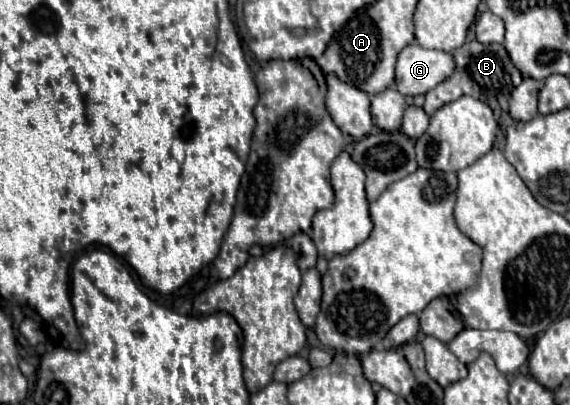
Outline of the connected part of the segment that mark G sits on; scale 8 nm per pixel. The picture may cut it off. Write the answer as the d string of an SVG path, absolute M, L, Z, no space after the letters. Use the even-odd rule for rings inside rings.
M411 43L397 57L395 87L401 95L425 95L447 79L451 71L455 71L455 61L449 53Z

